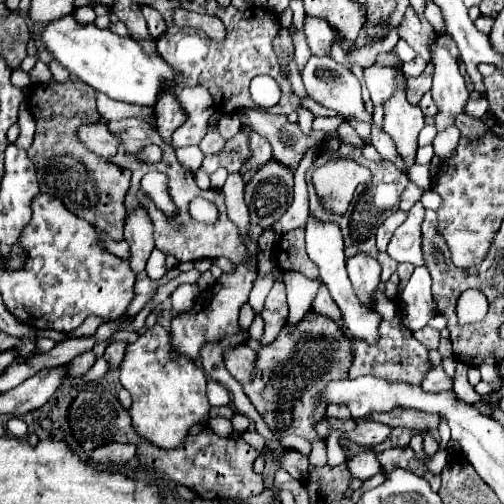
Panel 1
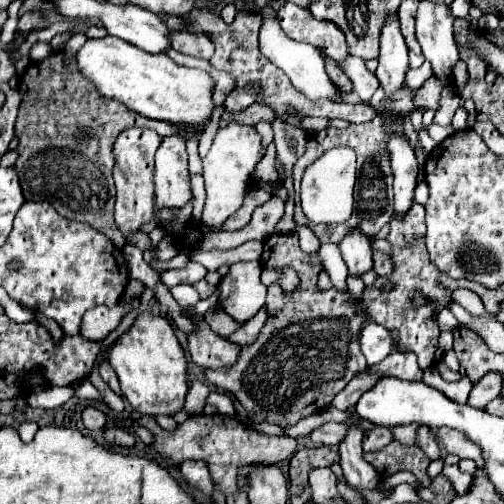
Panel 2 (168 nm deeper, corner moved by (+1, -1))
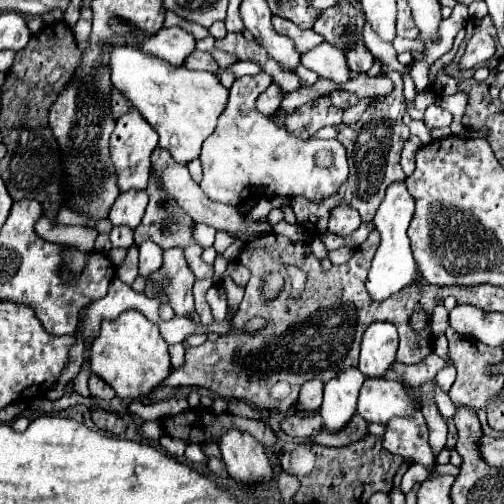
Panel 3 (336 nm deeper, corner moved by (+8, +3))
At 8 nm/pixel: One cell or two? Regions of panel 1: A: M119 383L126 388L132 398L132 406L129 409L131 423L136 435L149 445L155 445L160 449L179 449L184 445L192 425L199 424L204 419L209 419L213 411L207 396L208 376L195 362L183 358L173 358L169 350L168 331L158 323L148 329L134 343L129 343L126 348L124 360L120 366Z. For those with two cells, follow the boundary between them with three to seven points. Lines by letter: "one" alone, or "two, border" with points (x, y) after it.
A: one

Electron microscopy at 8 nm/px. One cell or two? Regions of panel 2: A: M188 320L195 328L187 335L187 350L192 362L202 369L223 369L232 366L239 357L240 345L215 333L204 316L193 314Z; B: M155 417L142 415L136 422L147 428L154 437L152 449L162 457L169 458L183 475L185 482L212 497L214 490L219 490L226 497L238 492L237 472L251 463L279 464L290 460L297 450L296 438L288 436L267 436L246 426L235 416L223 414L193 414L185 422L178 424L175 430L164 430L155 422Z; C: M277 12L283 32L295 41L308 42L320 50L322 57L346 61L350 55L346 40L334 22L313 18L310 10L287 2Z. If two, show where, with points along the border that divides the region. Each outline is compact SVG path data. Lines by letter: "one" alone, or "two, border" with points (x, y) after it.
A: one
B: two, border (176, 467), (184, 459), (201, 459), (206, 464), (214, 489)
C: one

